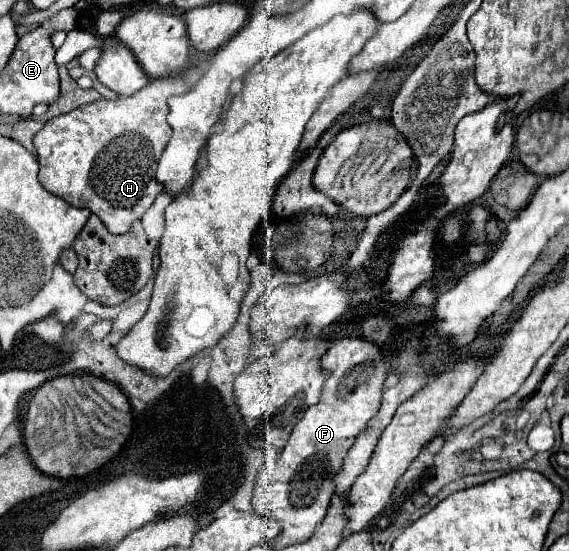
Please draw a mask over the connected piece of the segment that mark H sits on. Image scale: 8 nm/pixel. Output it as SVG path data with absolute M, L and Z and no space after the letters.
M166 78L166 80L150 80L146 88L138 90L134 96L106 100L100 98L92 104L76 108L66 116L50 118L44 128L34 136L34 146L38 152L40 164L40 182L42 186L66 200L76 208L88 208L96 214L102 224L112 234L124 234L132 228L136 220L144 216L144 212L152 206L156 196L162 192L162 184L156 182L156 164L170 140L170 126L166 122L168 116L168 98L180 96L188 90L182 78Z

